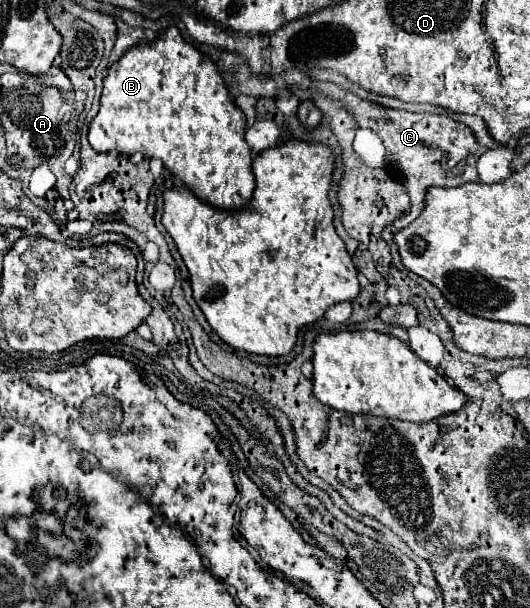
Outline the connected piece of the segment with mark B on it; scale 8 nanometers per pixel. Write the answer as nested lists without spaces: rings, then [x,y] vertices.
[[[169,27],[155,43],[131,47],[117,63],[111,65],[103,81],[101,109],[89,125],[89,143],[97,153],[143,151],[145,157],[161,159],[187,189],[203,203],[223,211],[243,211],[251,205],[255,177],[251,173],[251,151],[245,143],[245,117],[231,101],[229,91],[215,63],[199,49],[183,41],[177,27]]]

